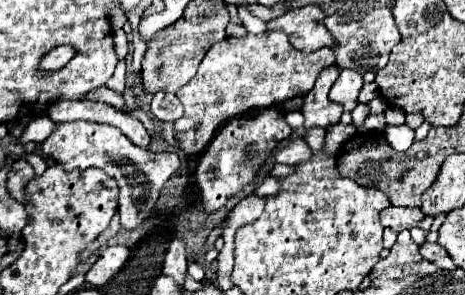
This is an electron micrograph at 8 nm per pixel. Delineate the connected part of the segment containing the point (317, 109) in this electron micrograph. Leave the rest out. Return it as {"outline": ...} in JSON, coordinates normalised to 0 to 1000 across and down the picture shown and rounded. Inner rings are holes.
{"outline":[[[703,224],[686,251],[673,305],[656,325],[647,380],[656,393],[656,434],[660,441],[677,434],[677,427],[708,434],[708,427],[729,414],[738,359],[708,339],[708,305],[712,305],[716,278],[725,271],[725,258],[729,258],[729,231],[725,224]]]}

